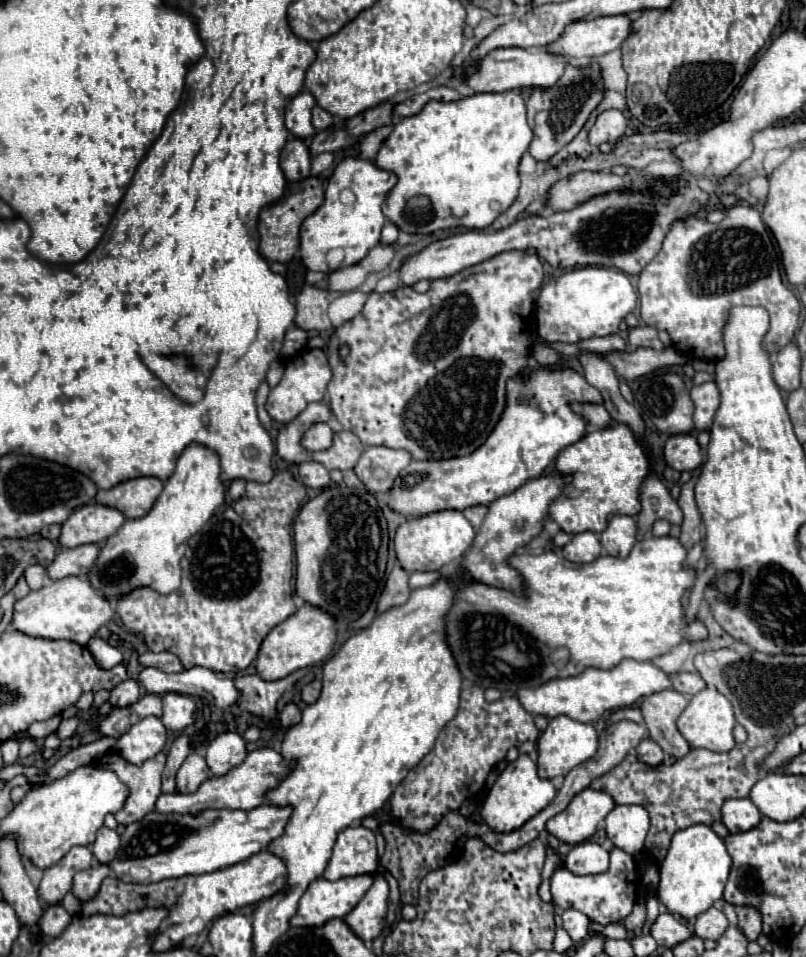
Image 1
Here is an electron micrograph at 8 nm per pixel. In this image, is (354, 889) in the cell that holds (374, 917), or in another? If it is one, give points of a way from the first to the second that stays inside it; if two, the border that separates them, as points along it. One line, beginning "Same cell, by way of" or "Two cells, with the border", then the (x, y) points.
Two cells, with the border (344, 919), (364, 897), (368, 888), (372, 885), (374, 875)

